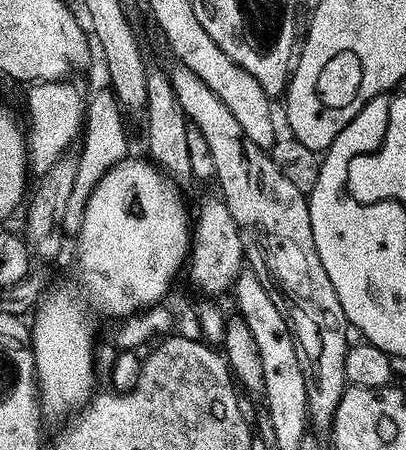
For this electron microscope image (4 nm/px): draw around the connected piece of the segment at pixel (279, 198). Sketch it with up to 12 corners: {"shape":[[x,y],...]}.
{"shape":[[185,67],[247,266],[292,328],[311,426],[344,396],[350,324],[308,195]]}

